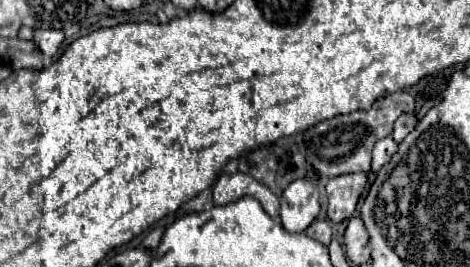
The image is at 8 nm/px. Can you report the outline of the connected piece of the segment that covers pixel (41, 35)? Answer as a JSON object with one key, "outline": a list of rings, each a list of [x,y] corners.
{"outline":[[[35,29],[35,37],[33,37],[35,45],[43,51],[43,55],[53,57],[63,41],[63,31],[57,29]]]}

